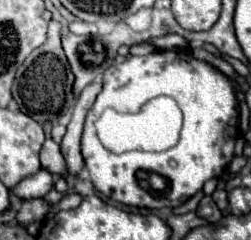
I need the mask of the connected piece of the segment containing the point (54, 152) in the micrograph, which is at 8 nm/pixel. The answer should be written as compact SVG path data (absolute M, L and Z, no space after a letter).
M46 139L44 145L42 145L42 151L40 151L40 163L44 169L48 169L50 173L58 175L58 173L64 173L64 157L62 157L62 151L60 151L60 145L54 141L54 139Z

